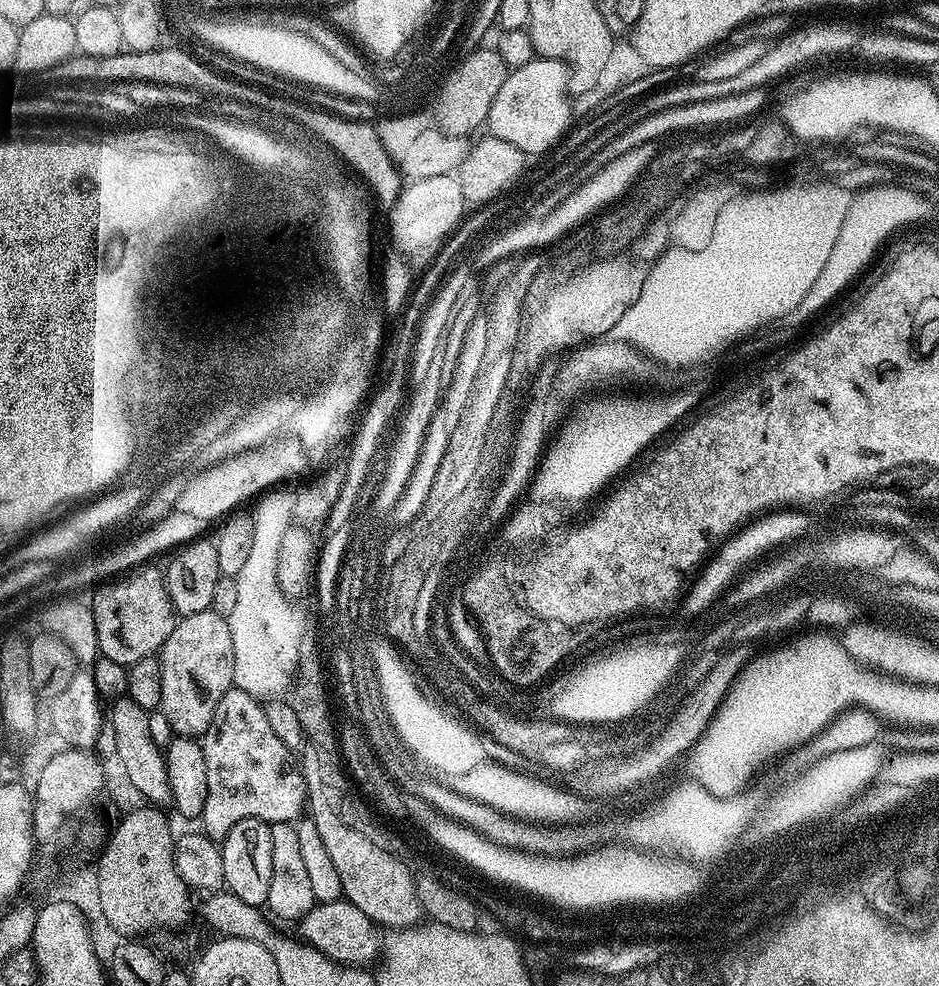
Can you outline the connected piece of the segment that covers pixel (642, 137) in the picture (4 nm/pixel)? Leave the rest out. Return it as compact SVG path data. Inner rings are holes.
M751 88L742 90L742 94L730 94L730 98L714 98L706 102L687 104L681 108L668 108L664 112L648 116L642 122L630 126L630 130L618 134L618 138L610 138L610 142L602 146L601 151L589 161L587 167L580 169L578 181L583 182L589 176L596 175L604 166L614 162L614 158L626 154L626 150L634 150L634 146L642 146L642 142L659 141L660 136L666 135L667 132L680 132L683 128L704 128L707 124L732 124L735 120L744 120L747 116L754 115L763 106L764 94L766 94L764 88Z

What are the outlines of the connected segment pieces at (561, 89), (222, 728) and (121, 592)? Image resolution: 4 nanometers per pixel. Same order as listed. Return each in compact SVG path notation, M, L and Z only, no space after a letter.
M533 58L526 66L511 69L490 102L486 121L489 133L510 146L518 146L529 157L551 153L569 131L568 124L568 71L560 60Z
M235 686L229 688L226 694L222 694L222 702L218 702L218 710L214 710L214 718L203 734L202 743L206 754L206 806L202 817L204 835L217 842L223 841L225 834L246 818L258 818L271 825L301 819L300 811L306 808L303 771L296 760L292 761L293 749L287 748L281 738L274 734L257 697Z
M141 566L111 582L104 582L92 593L90 607L94 614L94 626L98 630L100 656L131 666L147 656L156 656L166 638L174 630L178 616L168 597L166 576L153 566Z

